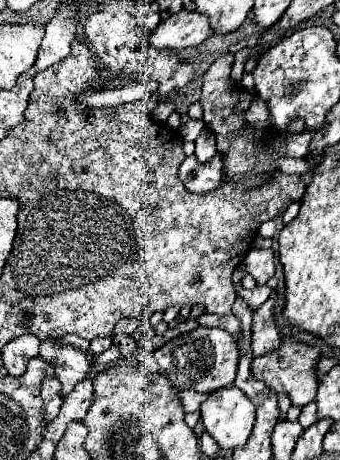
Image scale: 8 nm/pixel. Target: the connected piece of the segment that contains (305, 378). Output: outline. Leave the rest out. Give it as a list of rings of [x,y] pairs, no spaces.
[[[292,338],[282,339],[280,347],[274,351],[268,351],[268,355],[254,358],[251,362],[251,372],[257,380],[267,383],[271,391],[275,393],[288,393],[292,399],[292,405],[304,407],[306,403],[316,399],[316,367],[320,359],[320,349],[314,345],[298,343]]]

